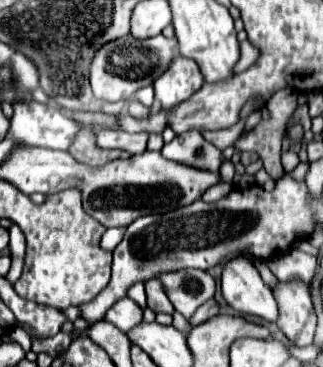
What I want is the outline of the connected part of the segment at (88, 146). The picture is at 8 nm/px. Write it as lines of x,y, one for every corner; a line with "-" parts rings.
88,128
74,138
74,146
68,150
78,162
88,164
88,166
104,166
106,162
118,160
118,158
128,158
130,154
124,150
106,150
96,144
96,134

